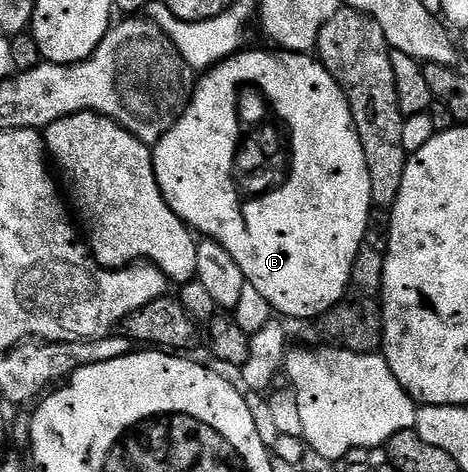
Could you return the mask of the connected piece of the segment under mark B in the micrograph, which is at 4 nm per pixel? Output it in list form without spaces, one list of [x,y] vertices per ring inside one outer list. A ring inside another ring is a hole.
[[[282,49],[247,50],[240,50],[225,61],[221,61],[196,82],[191,103],[177,121],[177,125],[169,128],[160,137],[159,142],[154,144],[153,169],[157,177],[157,185],[169,205],[169,209],[173,209],[177,213],[177,217],[181,217],[181,221],[187,224],[192,232],[198,233],[203,239],[217,241],[217,245],[221,245],[225,249],[225,253],[229,253],[229,257],[233,257],[233,261],[237,261],[243,276],[265,297],[272,312],[279,314],[280,311],[280,316],[286,317],[285,315],[288,315],[291,319],[312,319],[315,321],[329,309],[333,309],[337,304],[343,302],[352,286],[351,270],[355,264],[355,258],[365,245],[366,239],[363,238],[369,235],[373,218],[373,204],[371,202],[371,178],[369,177],[367,154],[347,100],[347,94],[343,92],[339,82],[325,70],[318,58],[307,53],[296,53]],[[246,83],[252,83],[253,86],[259,87],[260,93],[268,100],[249,97],[239,100],[239,90]],[[239,195],[263,196],[260,199],[251,199],[248,203],[242,203],[239,200]]]

